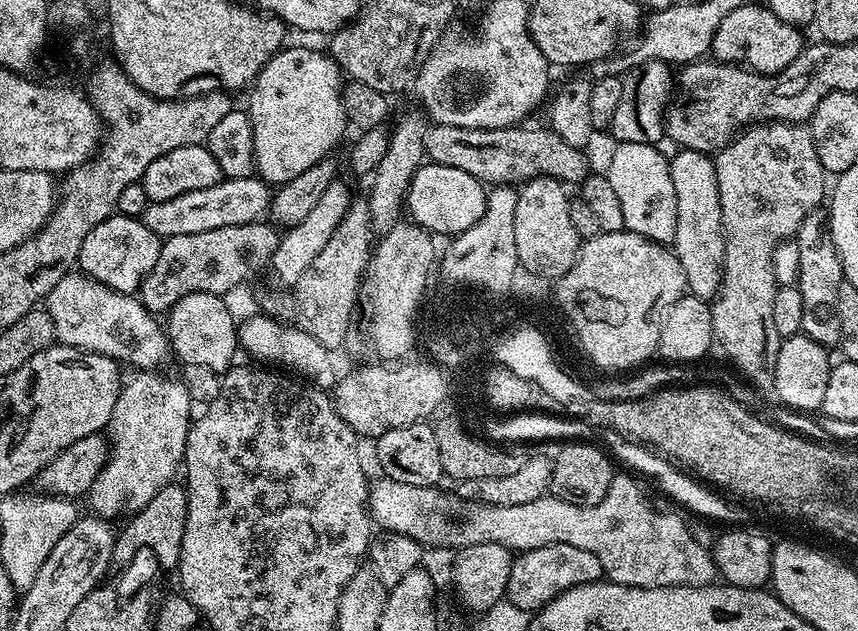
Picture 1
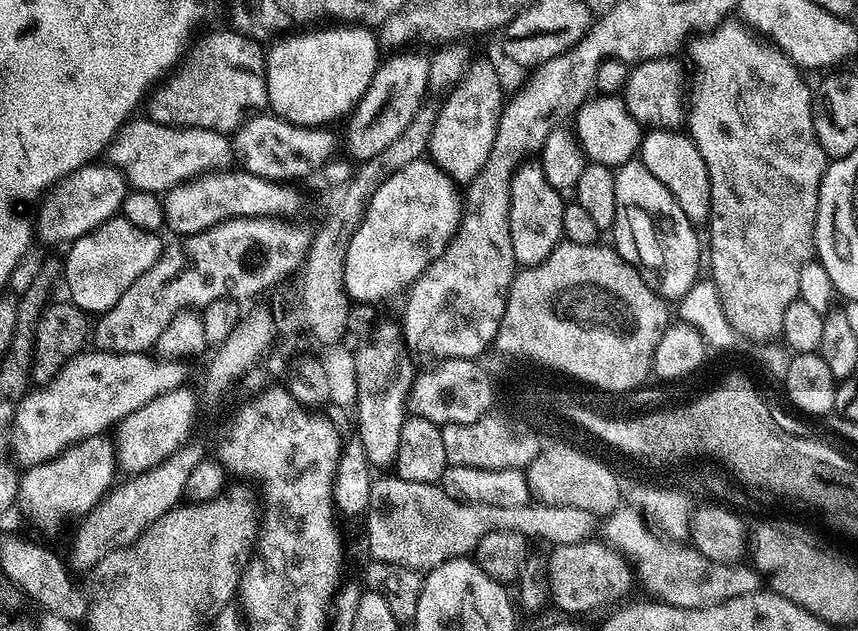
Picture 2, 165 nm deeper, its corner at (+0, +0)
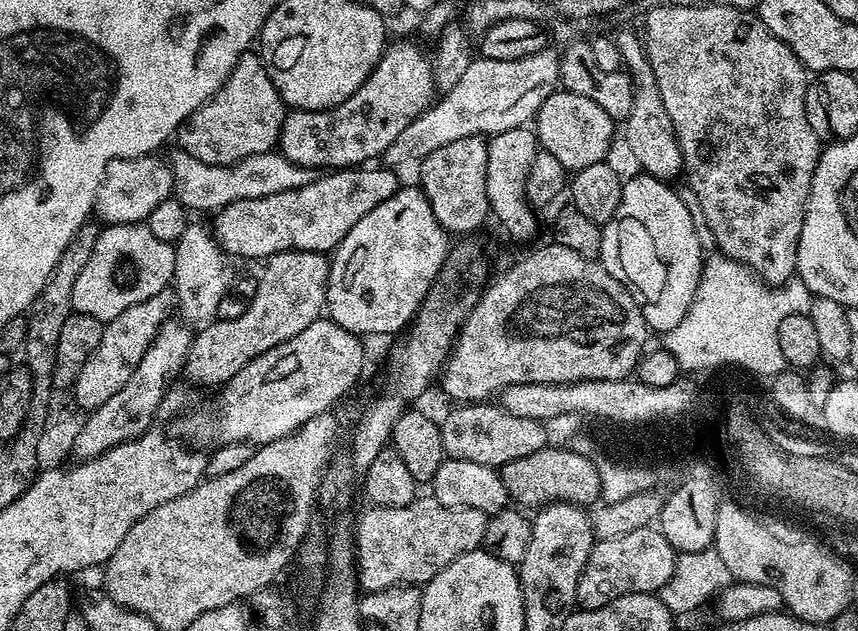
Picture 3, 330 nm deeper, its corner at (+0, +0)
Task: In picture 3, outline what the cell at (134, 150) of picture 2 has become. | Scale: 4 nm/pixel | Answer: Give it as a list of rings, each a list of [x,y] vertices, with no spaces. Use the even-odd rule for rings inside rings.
[[[279,150],[254,154],[250,158],[239,160],[236,164],[207,164],[198,162],[198,158],[185,152],[173,152],[170,167],[174,196],[193,213],[215,214],[230,202],[246,198],[266,198],[266,194],[280,194],[282,190],[298,190],[318,176],[317,169],[298,166],[287,160]]]

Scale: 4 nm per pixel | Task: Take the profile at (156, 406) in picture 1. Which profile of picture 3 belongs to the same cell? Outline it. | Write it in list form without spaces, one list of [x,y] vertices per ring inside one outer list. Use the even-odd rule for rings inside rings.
[[[196,222],[188,223],[182,238],[176,240],[174,247],[176,257],[171,287],[174,289],[174,304],[179,319],[189,326],[211,324],[218,317],[218,305],[222,303],[222,298],[233,287],[233,261],[216,241],[215,235]]]

